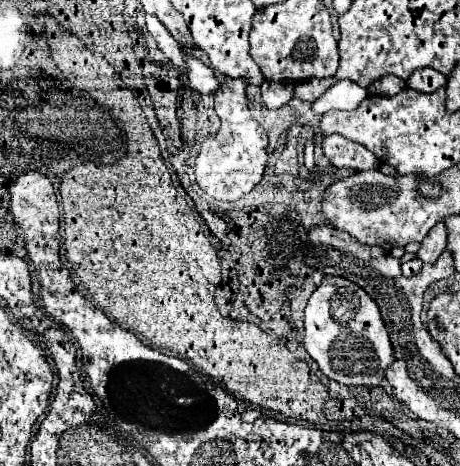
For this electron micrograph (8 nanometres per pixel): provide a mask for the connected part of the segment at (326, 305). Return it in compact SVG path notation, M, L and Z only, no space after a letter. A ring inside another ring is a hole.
M323 277L321 287L311 295L305 309L305 349L329 379L347 387L383 387L385 371L395 361L389 333L385 329L383 317L379 315L377 303L371 301L369 295L359 289L359 285L341 277Z

